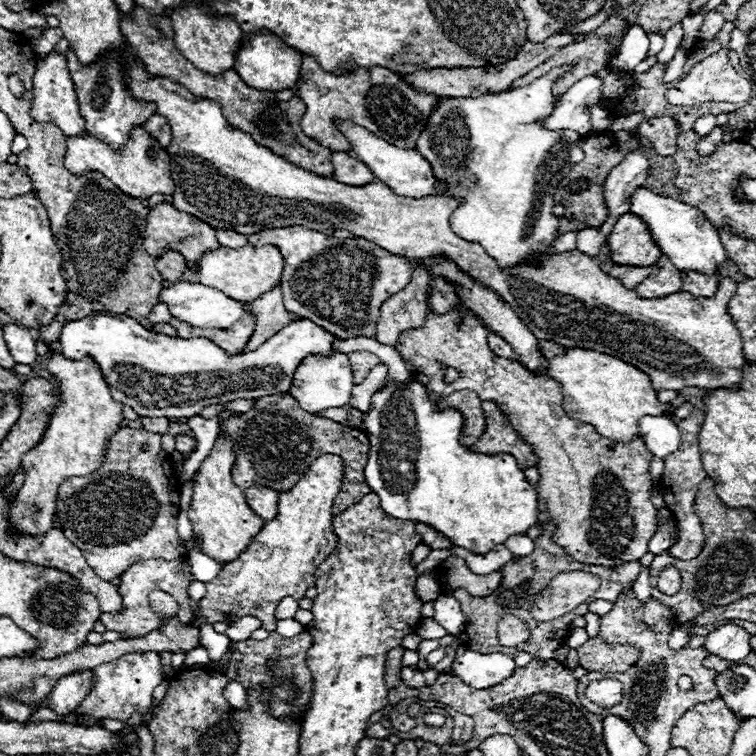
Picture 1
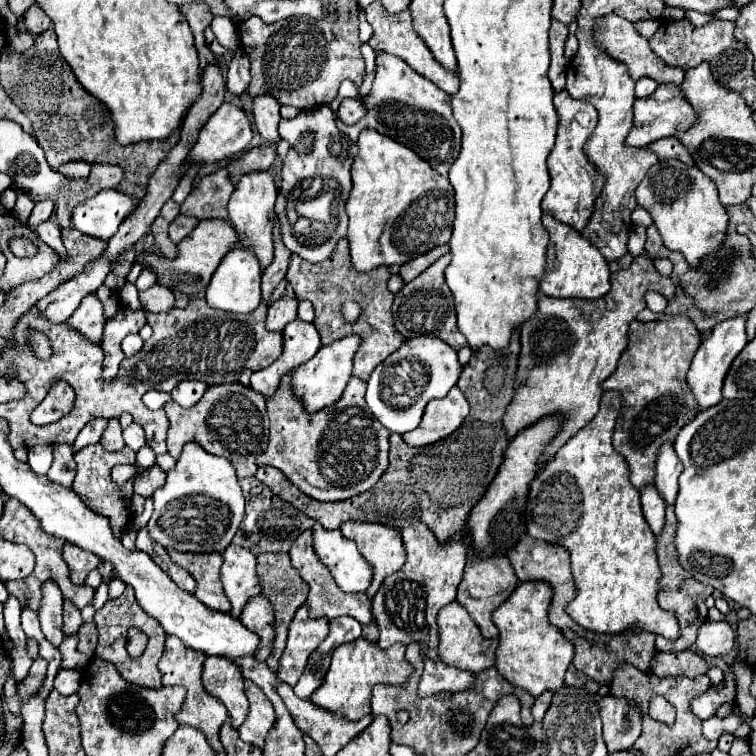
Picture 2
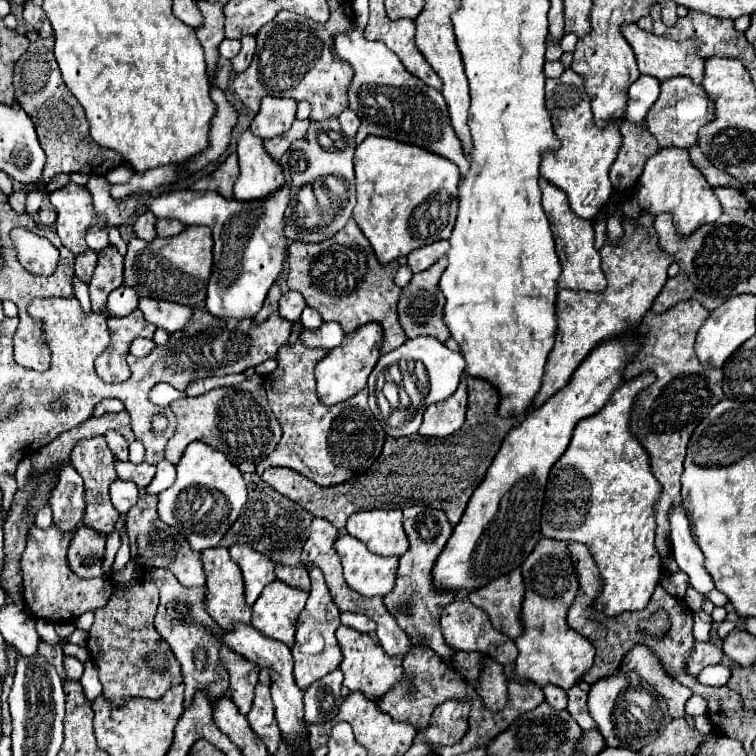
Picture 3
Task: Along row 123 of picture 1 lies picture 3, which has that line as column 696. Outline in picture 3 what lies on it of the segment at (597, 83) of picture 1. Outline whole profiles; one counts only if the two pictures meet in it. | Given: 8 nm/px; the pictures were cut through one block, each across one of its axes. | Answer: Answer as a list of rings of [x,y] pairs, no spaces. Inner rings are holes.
[[[676,508],[672,510],[670,516],[670,526],[672,526],[672,554],[674,560],[678,564],[678,568],[682,572],[688,574],[690,584],[700,592],[700,594],[708,594],[710,590],[714,590],[714,582],[704,566],[704,554],[700,552],[698,544],[692,538],[690,532],[690,522],[684,514],[684,508]]]

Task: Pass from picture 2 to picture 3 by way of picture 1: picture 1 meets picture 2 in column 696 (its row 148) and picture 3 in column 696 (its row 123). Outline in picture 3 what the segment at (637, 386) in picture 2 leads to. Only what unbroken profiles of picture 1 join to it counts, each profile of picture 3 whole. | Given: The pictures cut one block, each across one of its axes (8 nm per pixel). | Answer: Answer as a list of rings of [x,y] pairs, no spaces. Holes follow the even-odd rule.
[[[686,300],[676,304],[664,314],[648,312],[640,322],[642,334],[642,350],[640,354],[628,364],[624,370],[624,378],[630,380],[646,370],[656,374],[656,382],[648,386],[644,392],[638,394],[634,408],[632,408],[632,424],[630,430],[638,436],[652,460],[652,472],[662,484],[662,496],[656,502],[656,548],[662,558],[662,570],[666,570],[666,560],[672,556],[672,542],[670,542],[670,510],[682,504],[680,498],[680,476],[682,464],[686,456],[688,440],[694,428],[700,424],[704,416],[724,398],[722,392],[722,370],[704,366],[696,352],[694,340],[700,326],[706,322],[710,312],[696,300]]]

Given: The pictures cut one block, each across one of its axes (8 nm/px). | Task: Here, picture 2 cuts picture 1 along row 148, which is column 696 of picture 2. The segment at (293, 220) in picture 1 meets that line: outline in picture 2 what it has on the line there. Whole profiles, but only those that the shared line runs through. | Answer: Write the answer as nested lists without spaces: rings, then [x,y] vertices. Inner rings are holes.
[[[678,160],[658,162],[638,184],[636,200],[650,212],[664,246],[668,250],[682,252],[692,268],[698,268],[708,254],[722,248],[728,228],[728,214],[718,200],[716,186],[696,166],[686,166]]]

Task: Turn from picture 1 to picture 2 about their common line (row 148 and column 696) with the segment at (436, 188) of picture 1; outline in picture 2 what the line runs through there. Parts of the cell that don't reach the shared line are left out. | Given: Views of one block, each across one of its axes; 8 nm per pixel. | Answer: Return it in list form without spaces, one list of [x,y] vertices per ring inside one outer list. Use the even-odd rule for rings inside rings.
[[[734,316],[728,320],[722,320],[720,324],[716,324],[716,328],[702,340],[698,352],[694,354],[692,366],[688,370],[688,388],[694,394],[694,400],[698,404],[698,412],[716,406],[722,400],[722,382],[724,376],[728,372],[728,368],[732,366],[734,358],[742,352],[742,348],[746,346],[746,318],[744,316]]]

